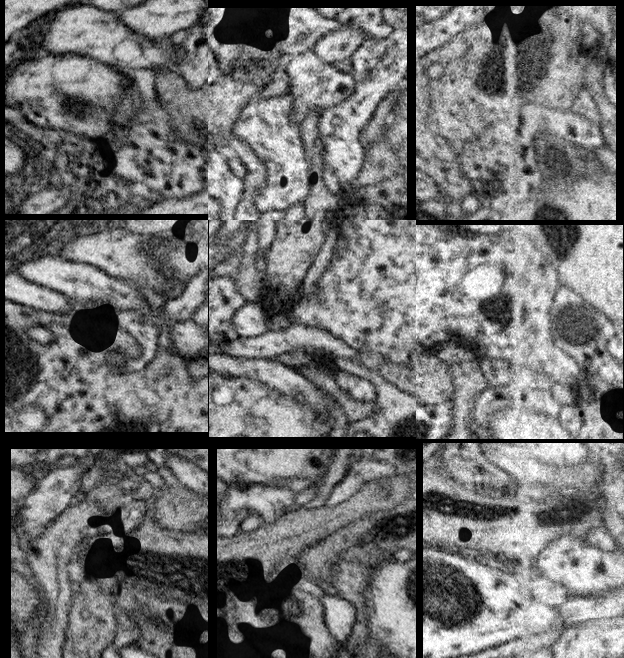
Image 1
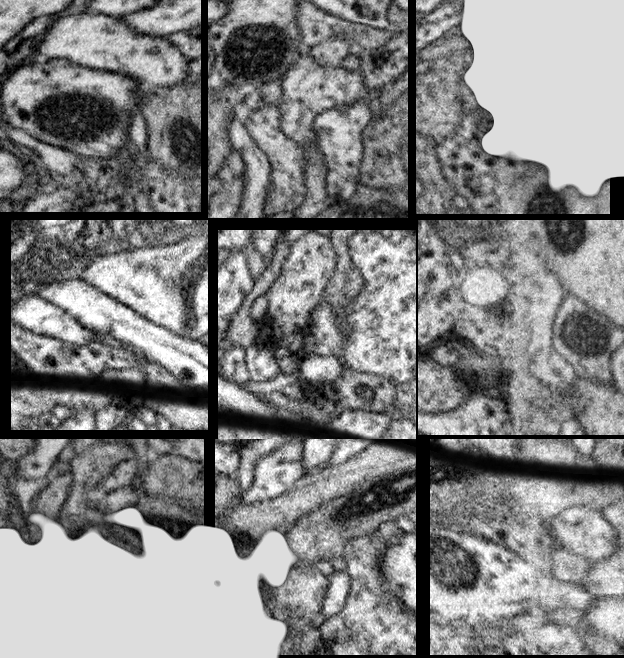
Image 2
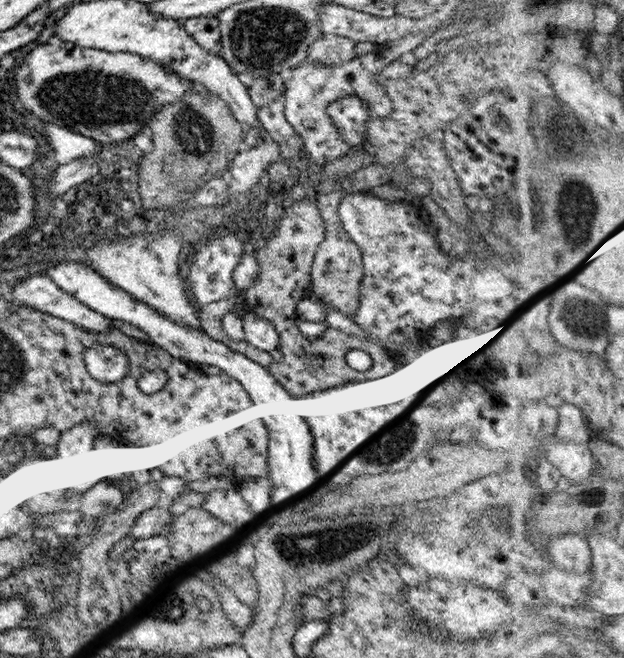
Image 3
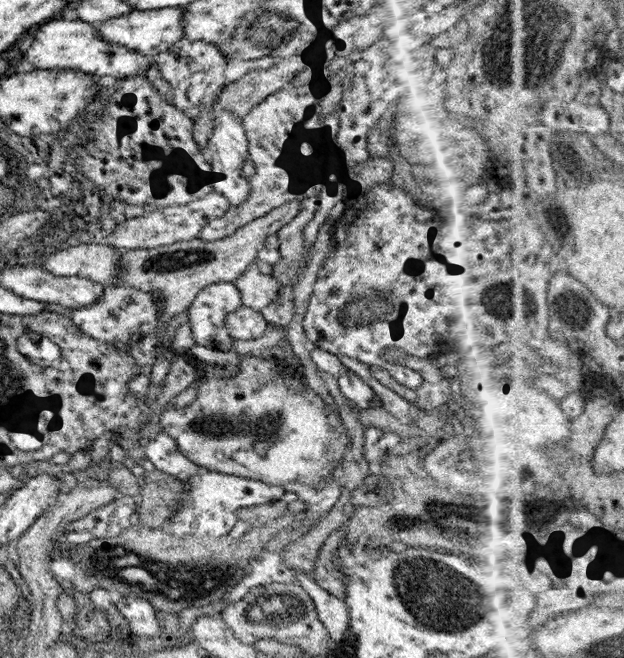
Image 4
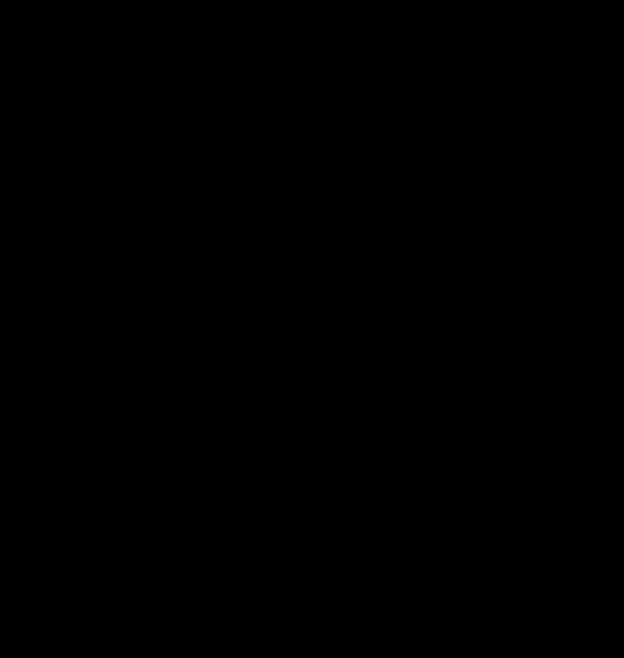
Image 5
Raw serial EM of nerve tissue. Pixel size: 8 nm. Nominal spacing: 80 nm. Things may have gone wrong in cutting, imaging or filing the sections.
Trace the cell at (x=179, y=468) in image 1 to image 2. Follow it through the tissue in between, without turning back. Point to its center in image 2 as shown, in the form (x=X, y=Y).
(x=220, y=458)

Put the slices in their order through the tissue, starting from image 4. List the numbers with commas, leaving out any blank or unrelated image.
4, 1, 2, 3

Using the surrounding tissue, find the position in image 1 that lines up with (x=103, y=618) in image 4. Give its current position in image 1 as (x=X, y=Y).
(x=113, y=621)

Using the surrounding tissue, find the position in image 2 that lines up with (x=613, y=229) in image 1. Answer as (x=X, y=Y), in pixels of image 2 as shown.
(x=615, y=230)

